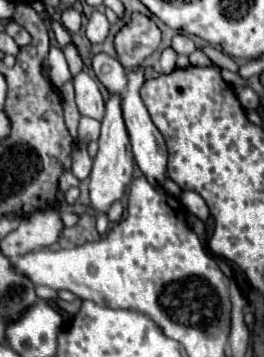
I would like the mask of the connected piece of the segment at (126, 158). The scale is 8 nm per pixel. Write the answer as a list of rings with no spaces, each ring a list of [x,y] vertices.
[[[119,95],[109,97],[105,107],[107,107],[107,111],[101,121],[99,151],[93,161],[93,171],[89,177],[89,195],[91,195],[91,205],[95,211],[107,211],[115,199],[121,199],[123,191],[129,185],[131,175],[133,175],[133,151],[131,151],[123,111],[121,111],[121,97]]]

